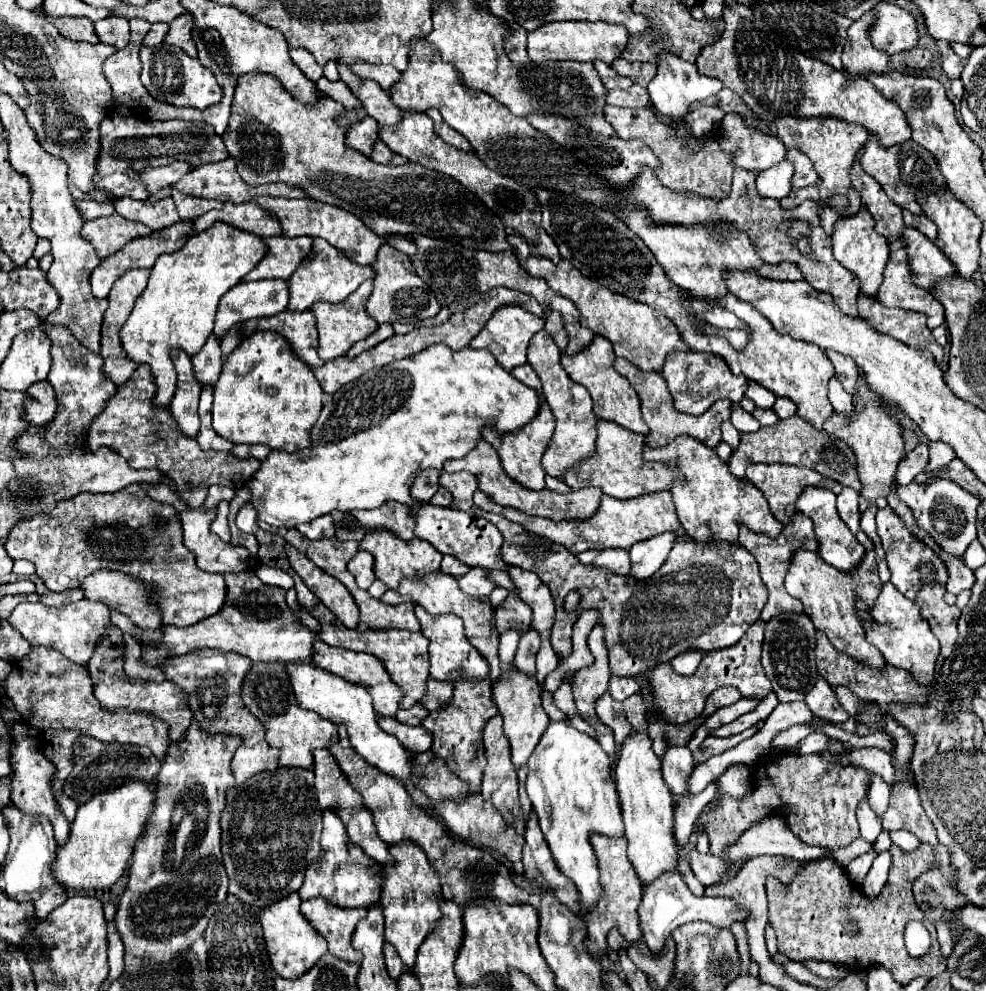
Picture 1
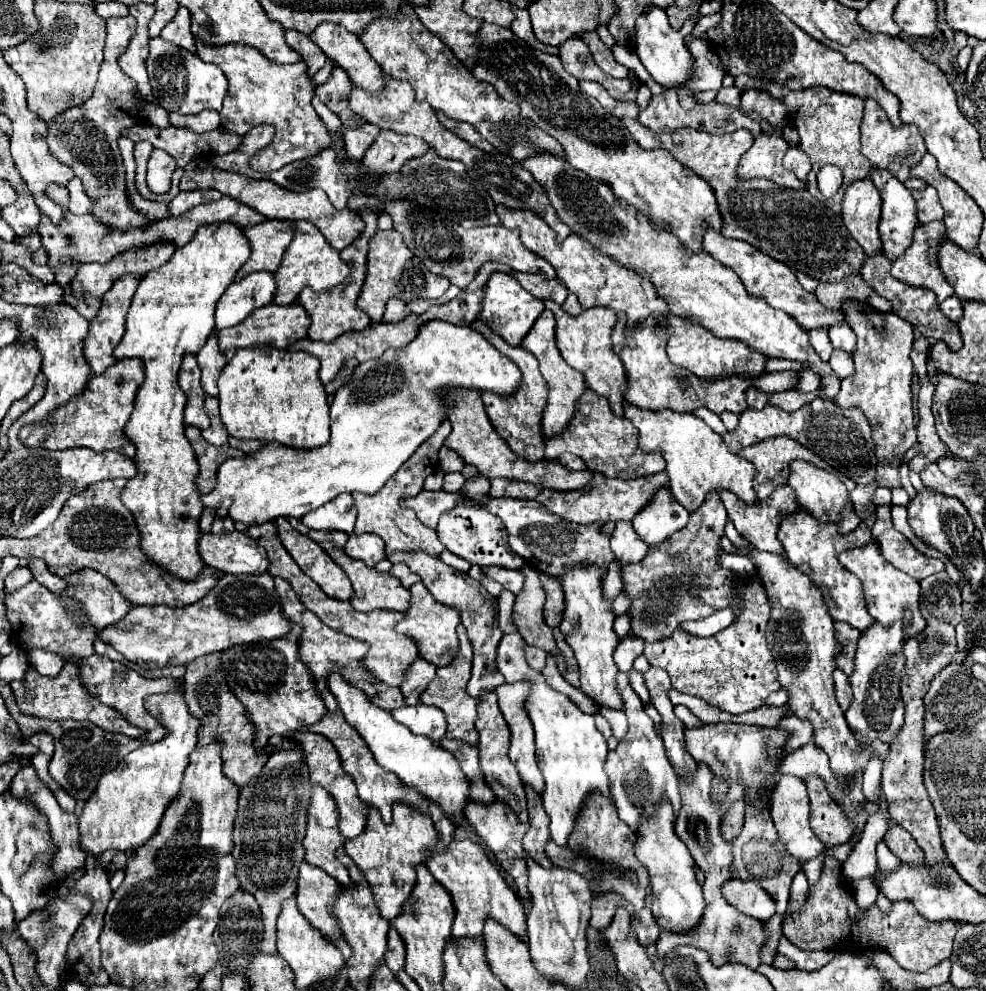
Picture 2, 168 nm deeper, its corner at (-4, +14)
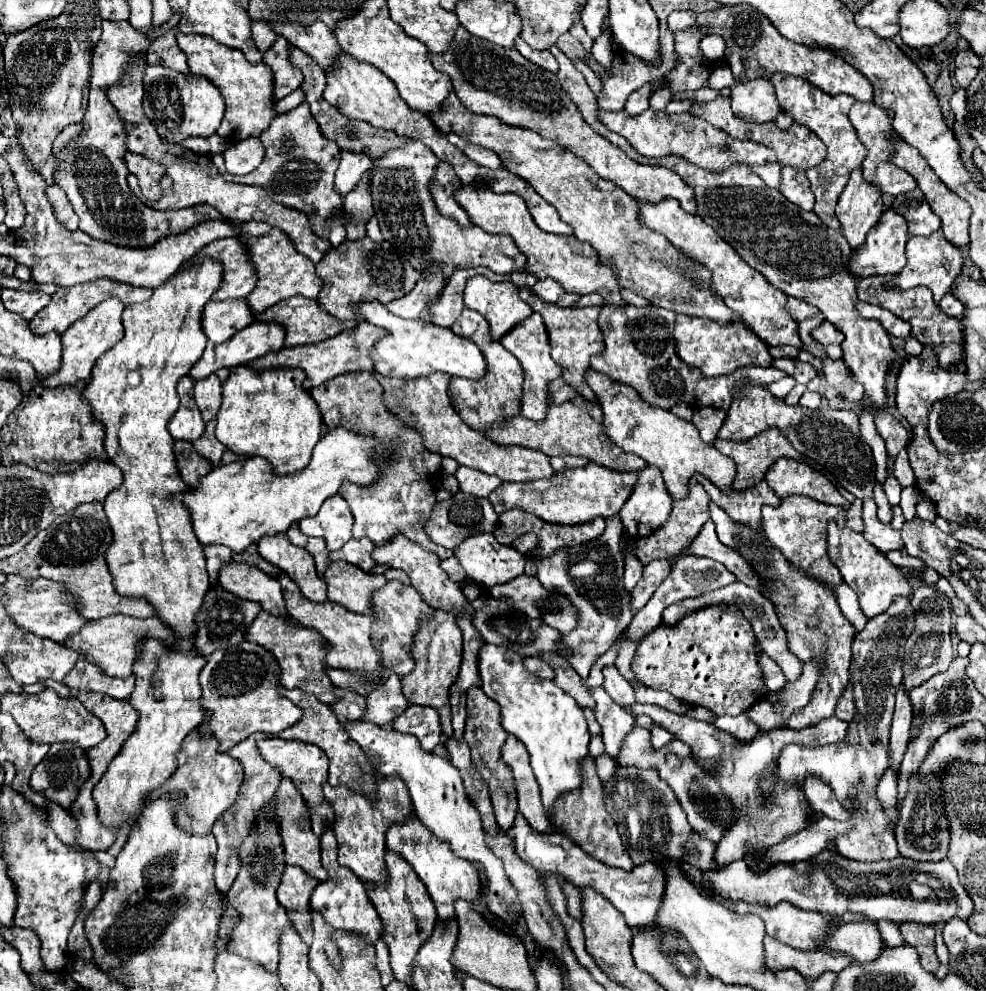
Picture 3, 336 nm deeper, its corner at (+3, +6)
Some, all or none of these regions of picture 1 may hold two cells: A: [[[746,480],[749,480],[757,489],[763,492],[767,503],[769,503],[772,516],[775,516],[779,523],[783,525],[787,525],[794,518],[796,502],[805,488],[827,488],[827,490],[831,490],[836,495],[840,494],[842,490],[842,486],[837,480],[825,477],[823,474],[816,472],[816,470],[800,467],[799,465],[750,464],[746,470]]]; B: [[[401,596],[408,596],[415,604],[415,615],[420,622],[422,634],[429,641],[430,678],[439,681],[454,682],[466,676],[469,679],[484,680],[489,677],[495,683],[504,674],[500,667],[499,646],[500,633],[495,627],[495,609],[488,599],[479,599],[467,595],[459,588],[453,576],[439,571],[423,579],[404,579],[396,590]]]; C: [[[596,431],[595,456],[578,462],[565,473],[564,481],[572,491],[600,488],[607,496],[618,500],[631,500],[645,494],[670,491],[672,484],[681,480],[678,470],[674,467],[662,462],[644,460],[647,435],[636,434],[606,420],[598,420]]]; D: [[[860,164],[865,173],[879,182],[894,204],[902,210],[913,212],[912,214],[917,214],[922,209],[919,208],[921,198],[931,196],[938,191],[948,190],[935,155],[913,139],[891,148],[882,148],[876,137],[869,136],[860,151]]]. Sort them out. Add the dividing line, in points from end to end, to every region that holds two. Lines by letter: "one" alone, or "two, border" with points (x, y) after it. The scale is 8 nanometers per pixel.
A: one
B: two, border (415, 605), (431, 614), (456, 615), (462, 621), (466, 639), (488, 663), (488, 676)
C: one
D: one

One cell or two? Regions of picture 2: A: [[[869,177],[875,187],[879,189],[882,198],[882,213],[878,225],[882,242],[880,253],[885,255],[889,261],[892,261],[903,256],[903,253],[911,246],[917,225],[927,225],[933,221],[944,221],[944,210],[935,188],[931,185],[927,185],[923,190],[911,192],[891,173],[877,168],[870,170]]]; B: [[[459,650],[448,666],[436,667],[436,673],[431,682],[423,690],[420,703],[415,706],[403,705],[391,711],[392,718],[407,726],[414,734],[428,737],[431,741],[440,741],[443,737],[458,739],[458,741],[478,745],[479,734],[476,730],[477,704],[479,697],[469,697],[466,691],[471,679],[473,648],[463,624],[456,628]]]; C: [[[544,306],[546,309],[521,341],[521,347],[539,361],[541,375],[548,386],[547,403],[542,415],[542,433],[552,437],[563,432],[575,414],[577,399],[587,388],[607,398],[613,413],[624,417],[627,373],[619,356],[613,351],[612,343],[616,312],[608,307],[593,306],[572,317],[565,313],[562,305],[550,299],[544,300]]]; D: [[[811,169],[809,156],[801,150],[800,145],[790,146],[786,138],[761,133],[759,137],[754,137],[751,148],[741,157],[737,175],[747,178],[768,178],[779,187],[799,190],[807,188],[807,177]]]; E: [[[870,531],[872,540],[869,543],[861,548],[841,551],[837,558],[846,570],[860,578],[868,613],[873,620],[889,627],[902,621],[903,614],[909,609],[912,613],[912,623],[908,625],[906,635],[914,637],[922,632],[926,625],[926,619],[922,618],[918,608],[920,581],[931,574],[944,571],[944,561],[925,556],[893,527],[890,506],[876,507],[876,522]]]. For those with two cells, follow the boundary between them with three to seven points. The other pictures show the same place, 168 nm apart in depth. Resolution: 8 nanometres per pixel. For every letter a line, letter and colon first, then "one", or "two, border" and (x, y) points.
A: two, border (912, 192), (911, 195), (915, 201), (915, 213), (919, 223)
B: two, border (420, 703), (435, 705), (443, 712), (446, 721), (446, 736)
C: two, border (546, 309), (553, 314), (555, 342), (560, 355), (584, 377), (588, 387)
D: two, border (791, 146), (783, 154), (781, 162), (805, 185)
E: two, border (873, 538), (880, 553), (889, 562), (919, 581)

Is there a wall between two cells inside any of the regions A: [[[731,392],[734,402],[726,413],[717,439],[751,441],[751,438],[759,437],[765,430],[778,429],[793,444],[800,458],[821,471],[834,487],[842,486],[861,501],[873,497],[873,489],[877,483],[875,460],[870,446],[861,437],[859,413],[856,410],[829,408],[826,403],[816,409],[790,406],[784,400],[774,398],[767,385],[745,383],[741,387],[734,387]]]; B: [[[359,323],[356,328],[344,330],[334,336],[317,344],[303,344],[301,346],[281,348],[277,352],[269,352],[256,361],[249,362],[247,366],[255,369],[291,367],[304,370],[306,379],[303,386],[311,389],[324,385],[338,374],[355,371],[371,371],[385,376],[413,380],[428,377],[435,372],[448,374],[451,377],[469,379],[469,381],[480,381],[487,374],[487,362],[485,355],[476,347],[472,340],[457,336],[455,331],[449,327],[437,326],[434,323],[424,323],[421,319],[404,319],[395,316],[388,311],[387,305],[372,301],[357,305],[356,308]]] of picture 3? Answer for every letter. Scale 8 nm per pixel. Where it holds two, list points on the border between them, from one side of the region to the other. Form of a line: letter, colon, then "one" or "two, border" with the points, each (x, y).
A: one
B: two, border (359, 321), (367, 320), (387, 331), (370, 352), (372, 369)

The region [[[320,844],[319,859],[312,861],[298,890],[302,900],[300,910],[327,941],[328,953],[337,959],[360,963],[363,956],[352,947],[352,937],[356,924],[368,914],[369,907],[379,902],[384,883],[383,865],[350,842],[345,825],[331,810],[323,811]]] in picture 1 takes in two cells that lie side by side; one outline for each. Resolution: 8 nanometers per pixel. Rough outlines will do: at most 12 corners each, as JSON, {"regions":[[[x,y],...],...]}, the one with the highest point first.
{"regions":[[[323,811],[319,859],[298,890],[338,908],[378,904],[383,865]],[[316,897],[302,901],[305,919],[327,941],[328,953],[362,962],[352,947],[368,909],[338,908]]]}

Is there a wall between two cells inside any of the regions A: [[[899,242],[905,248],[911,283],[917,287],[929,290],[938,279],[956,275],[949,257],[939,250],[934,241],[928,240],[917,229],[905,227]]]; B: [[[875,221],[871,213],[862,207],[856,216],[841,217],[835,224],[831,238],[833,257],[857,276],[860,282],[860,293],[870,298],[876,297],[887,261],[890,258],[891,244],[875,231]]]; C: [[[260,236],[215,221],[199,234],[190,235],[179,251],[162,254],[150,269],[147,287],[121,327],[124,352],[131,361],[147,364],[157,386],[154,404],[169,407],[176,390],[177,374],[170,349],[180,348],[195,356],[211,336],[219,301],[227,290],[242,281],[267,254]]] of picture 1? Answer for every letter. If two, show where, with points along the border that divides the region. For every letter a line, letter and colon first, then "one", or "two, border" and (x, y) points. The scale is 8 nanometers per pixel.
A: one
B: one
C: one

